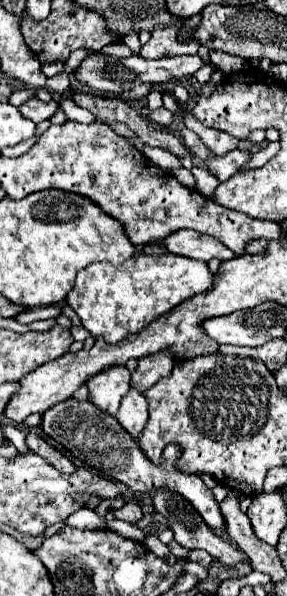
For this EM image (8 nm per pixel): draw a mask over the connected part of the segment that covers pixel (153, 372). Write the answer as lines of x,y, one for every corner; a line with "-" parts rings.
163,350
153,356
145,356
139,360
137,370
131,374
131,388
137,388
139,392
145,392
151,388
159,378
169,376
175,360
169,350

